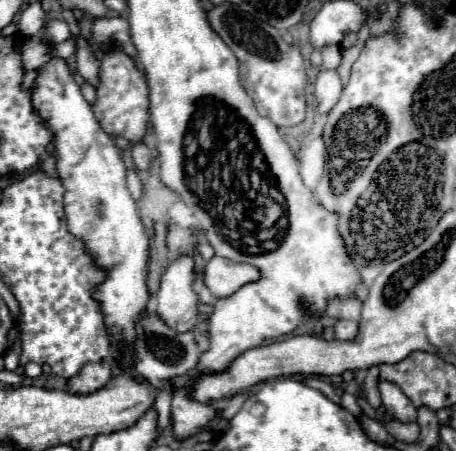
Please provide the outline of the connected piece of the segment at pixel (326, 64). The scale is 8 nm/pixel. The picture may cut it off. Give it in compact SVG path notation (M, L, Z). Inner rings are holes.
M336 44L336 46L324 46L324 50L320 50L322 52L322 68L326 68L326 70L336 70L338 68L338 64L342 62L342 46L340 44Z

